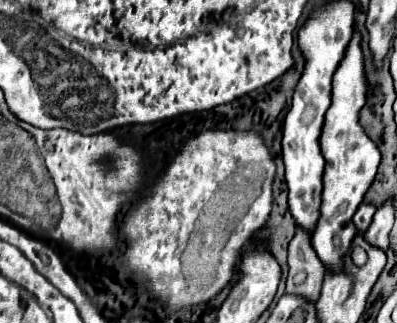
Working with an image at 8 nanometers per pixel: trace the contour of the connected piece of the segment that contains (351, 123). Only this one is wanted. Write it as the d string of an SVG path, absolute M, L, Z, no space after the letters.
M354 30L354 38L348 44L346 56L334 74L334 98L326 114L326 124L322 132L322 154L326 158L324 170L324 192L322 192L322 216L318 228L312 236L312 246L324 268L330 272L342 270L344 256L350 252L350 242L356 236L352 216L358 210L366 190L370 188L376 168L380 164L380 152L376 144L364 134L358 112L366 104L366 78L364 78L364 58L360 48L360 32Z

